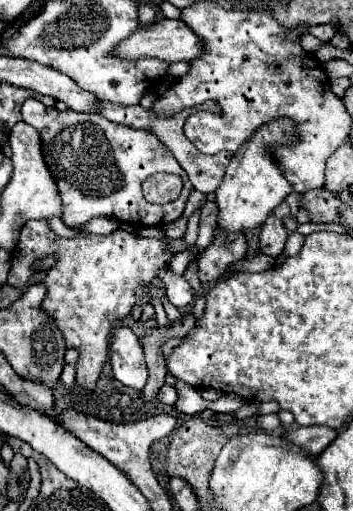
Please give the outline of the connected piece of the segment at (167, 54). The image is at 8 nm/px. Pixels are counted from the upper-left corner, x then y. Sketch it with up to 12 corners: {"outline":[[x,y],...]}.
{"outline":[[159,20],[117,46],[125,60],[191,62],[205,44],[183,20]]}

